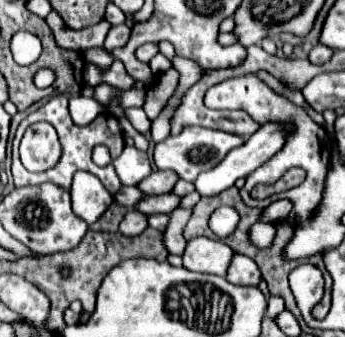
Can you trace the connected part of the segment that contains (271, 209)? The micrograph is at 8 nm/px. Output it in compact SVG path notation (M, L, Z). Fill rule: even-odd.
M276 200L274 204L270 204L266 208L268 214L262 216L262 222L276 222L276 220L284 220L292 210L292 202L290 200Z

